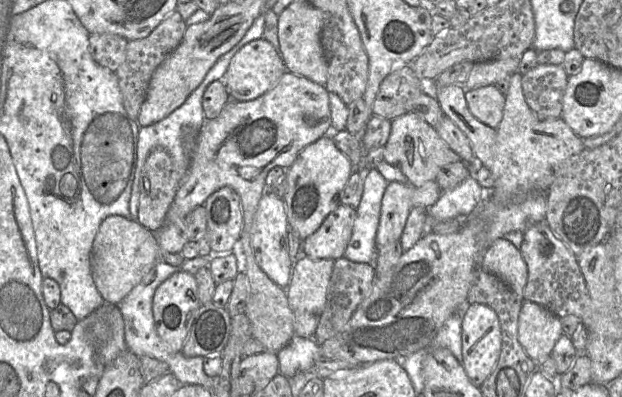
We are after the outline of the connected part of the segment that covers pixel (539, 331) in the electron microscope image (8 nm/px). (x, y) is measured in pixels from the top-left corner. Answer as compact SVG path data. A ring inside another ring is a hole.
M523 302L519 316L518 337L524 351L532 360L539 364L550 357L562 335L559 317L537 303Z

